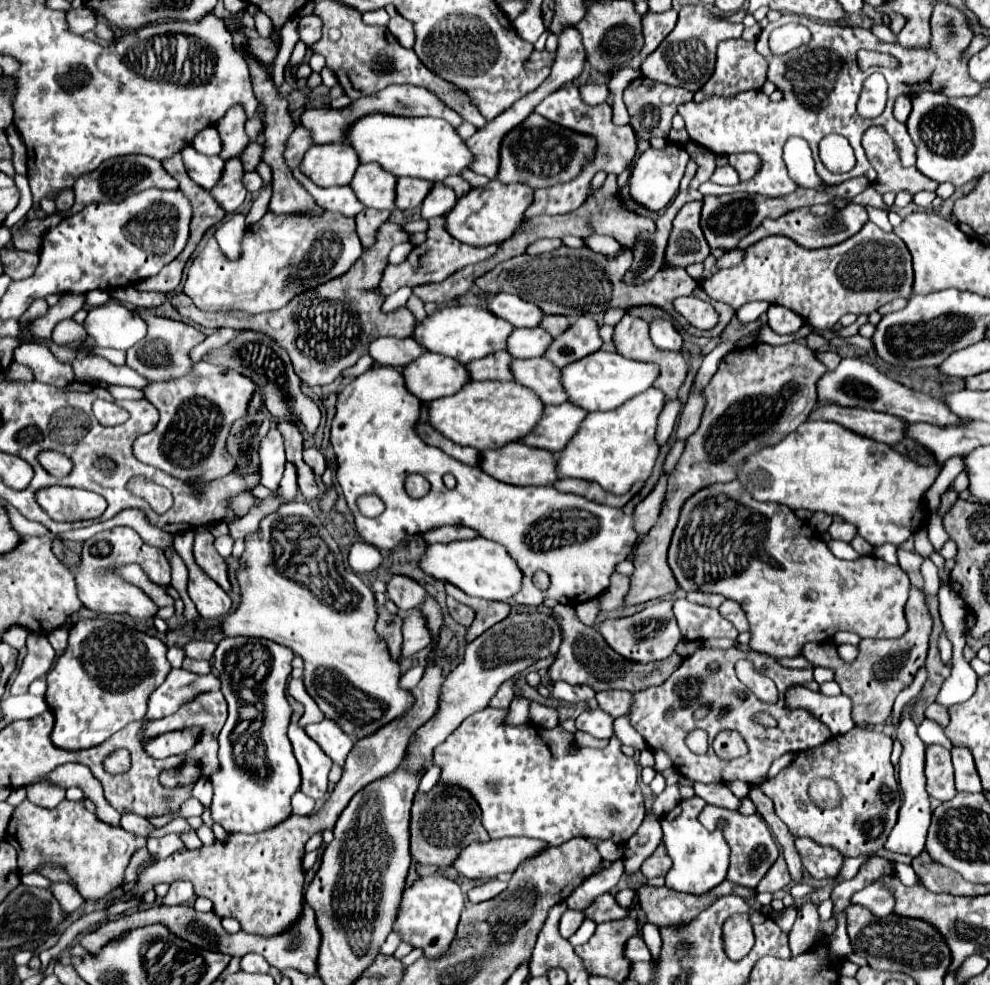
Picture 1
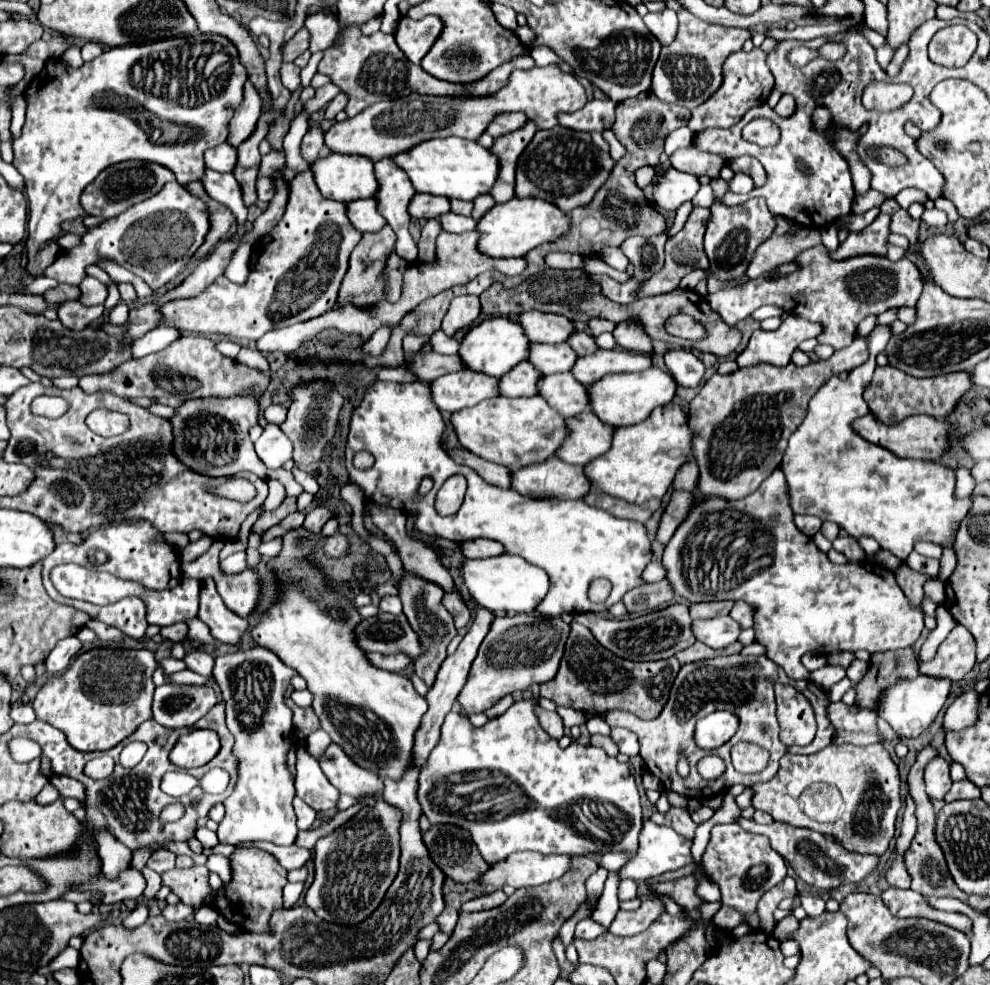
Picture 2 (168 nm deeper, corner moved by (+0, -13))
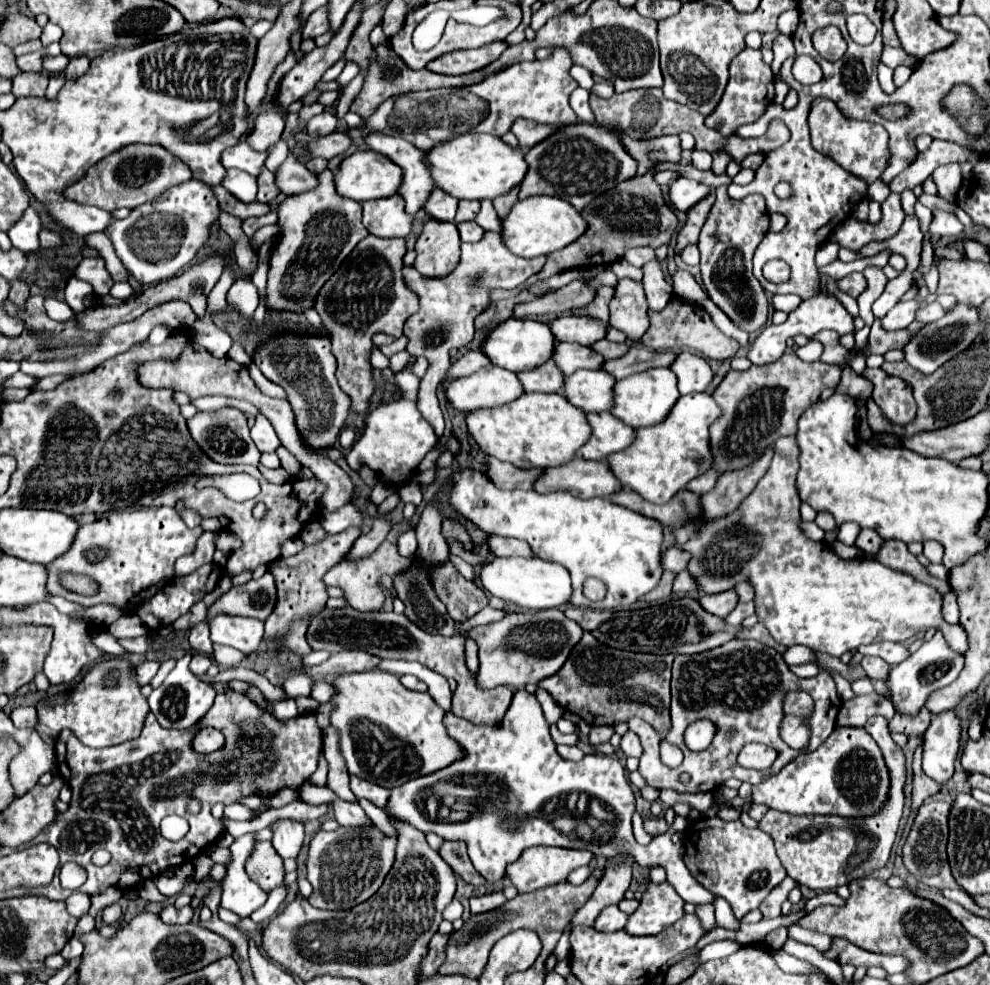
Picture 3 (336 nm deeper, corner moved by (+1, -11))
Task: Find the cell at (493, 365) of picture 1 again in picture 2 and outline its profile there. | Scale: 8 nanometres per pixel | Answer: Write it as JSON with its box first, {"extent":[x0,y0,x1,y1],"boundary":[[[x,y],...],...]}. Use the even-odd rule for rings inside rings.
{"extent":[501,363,541,397],"boundary":[[[519,363],[507,375],[501,377],[501,395],[505,397],[531,397],[537,395],[537,381],[541,373],[533,367],[533,363]]]}

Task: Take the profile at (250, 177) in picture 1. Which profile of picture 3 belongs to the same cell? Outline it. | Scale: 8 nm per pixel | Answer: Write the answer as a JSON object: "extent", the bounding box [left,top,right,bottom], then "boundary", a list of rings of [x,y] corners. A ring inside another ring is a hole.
{"extent":[274,153,316,195],"boundary":[[[292,153],[278,167],[278,171],[274,173],[274,179],[276,179],[276,187],[284,195],[302,193],[302,191],[308,191],[308,189],[316,187],[316,175],[310,173],[302,163],[298,163]]]}

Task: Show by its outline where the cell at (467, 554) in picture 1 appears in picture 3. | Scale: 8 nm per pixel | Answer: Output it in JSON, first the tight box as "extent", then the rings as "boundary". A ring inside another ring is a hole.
{"extent":[480,557,572,609],"boundary":[[[494,557],[490,563],[482,565],[480,569],[480,581],[484,591],[488,591],[494,597],[500,597],[504,601],[512,601],[522,609],[550,609],[550,607],[560,607],[568,601],[572,587],[570,587],[570,575],[568,569],[550,563],[538,557]]]}

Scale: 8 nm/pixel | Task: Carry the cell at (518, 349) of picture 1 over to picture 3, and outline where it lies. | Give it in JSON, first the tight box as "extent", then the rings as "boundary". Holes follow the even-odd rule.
{"extent":[552,343,604,375],"boundary":[[[556,343],[552,361],[564,375],[570,375],[578,369],[598,369],[604,359],[590,347],[576,343]]]}

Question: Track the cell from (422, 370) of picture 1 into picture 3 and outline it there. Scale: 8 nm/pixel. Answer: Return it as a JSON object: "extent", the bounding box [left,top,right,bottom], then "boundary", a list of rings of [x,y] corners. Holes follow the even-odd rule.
{"extent":[446,365,522,411],"boundary":[[[486,365],[468,377],[450,381],[446,389],[448,403],[458,411],[472,411],[482,407],[498,407],[522,395],[522,385],[516,373]]]}

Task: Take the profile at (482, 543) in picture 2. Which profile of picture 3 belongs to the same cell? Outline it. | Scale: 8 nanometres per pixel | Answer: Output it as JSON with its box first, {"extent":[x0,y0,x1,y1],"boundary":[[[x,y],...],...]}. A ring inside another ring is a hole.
{"extent":[486,535,534,557],"boundary":[[[490,535],[486,543],[488,543],[490,553],[494,553],[494,555],[498,555],[498,557],[514,557],[514,555],[534,557],[534,553],[530,551],[528,543],[526,543],[526,541],[520,541],[520,539],[508,539],[508,537]]]}

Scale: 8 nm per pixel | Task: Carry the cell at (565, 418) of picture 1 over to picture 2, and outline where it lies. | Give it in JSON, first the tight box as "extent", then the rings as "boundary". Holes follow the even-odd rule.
{"extent":[557,409,615,465],"boundary":[[[591,409],[565,421],[571,435],[557,451],[559,459],[573,465],[585,465],[609,451],[615,427],[609,427],[609,423],[601,423],[601,419],[597,419]]]}

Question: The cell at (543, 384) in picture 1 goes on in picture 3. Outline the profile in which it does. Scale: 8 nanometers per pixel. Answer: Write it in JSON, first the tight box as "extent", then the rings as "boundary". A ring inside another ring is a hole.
{"extent":[564,371,614,411],"boundary":[[[576,371],[564,379],[564,397],[578,409],[608,411],[612,407],[612,385],[614,379],[608,373],[596,371]]]}

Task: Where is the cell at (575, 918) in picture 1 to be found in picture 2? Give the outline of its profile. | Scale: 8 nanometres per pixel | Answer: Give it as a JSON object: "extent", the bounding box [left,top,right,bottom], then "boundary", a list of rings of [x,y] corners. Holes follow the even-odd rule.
{"extent":[575,917,607,939],"boundary":[[[591,917],[589,919],[581,919],[581,923],[577,923],[577,929],[575,929],[575,937],[581,937],[581,939],[597,939],[599,935],[605,935],[607,929],[601,927],[597,921],[593,921]]]}

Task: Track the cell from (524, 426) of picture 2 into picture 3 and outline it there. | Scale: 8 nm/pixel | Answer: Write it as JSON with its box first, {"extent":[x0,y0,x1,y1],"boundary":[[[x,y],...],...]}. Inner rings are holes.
{"extent":[466,393,592,469],"boundary":[[[522,393],[516,401],[510,401],[508,405],[500,405],[496,409],[476,409],[468,413],[466,425],[468,433],[486,455],[492,455],[500,461],[508,461],[518,467],[538,467],[538,469],[556,467],[574,459],[574,453],[586,443],[586,439],[592,433],[584,411],[570,405],[560,393]]]}

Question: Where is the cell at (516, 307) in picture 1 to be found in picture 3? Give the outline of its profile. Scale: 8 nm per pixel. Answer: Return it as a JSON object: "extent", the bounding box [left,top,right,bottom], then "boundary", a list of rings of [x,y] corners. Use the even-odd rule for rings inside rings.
{"extent":[548,315,606,345],"boundary":[[[562,315],[552,321],[548,321],[548,327],[554,335],[554,339],[576,339],[578,345],[592,345],[596,339],[604,339],[606,325],[600,325],[600,321],[592,321],[590,317],[576,317],[576,315]]]}

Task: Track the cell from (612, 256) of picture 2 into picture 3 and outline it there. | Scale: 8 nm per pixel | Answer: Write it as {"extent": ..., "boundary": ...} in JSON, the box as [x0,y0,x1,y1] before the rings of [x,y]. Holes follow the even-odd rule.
{"extent":[624,247,658,267],"boundary":[[[636,247],[636,249],[630,249],[630,251],[626,251],[624,257],[634,267],[644,267],[650,261],[658,261],[652,247]]]}

